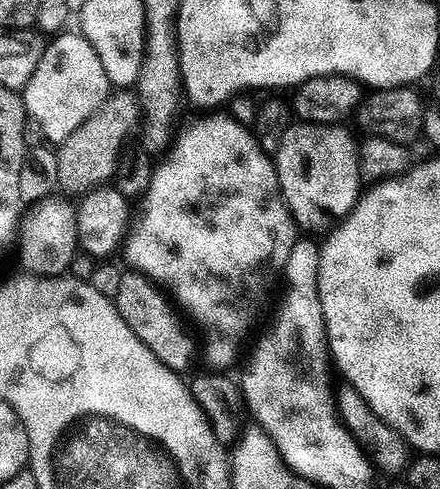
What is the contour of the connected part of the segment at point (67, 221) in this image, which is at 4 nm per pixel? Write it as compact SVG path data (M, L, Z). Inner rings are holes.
M55 195L25 206L22 216L18 219L16 245L17 241L18 261L25 272L36 277L56 277L65 274L73 257L80 253L75 202L69 196Z

